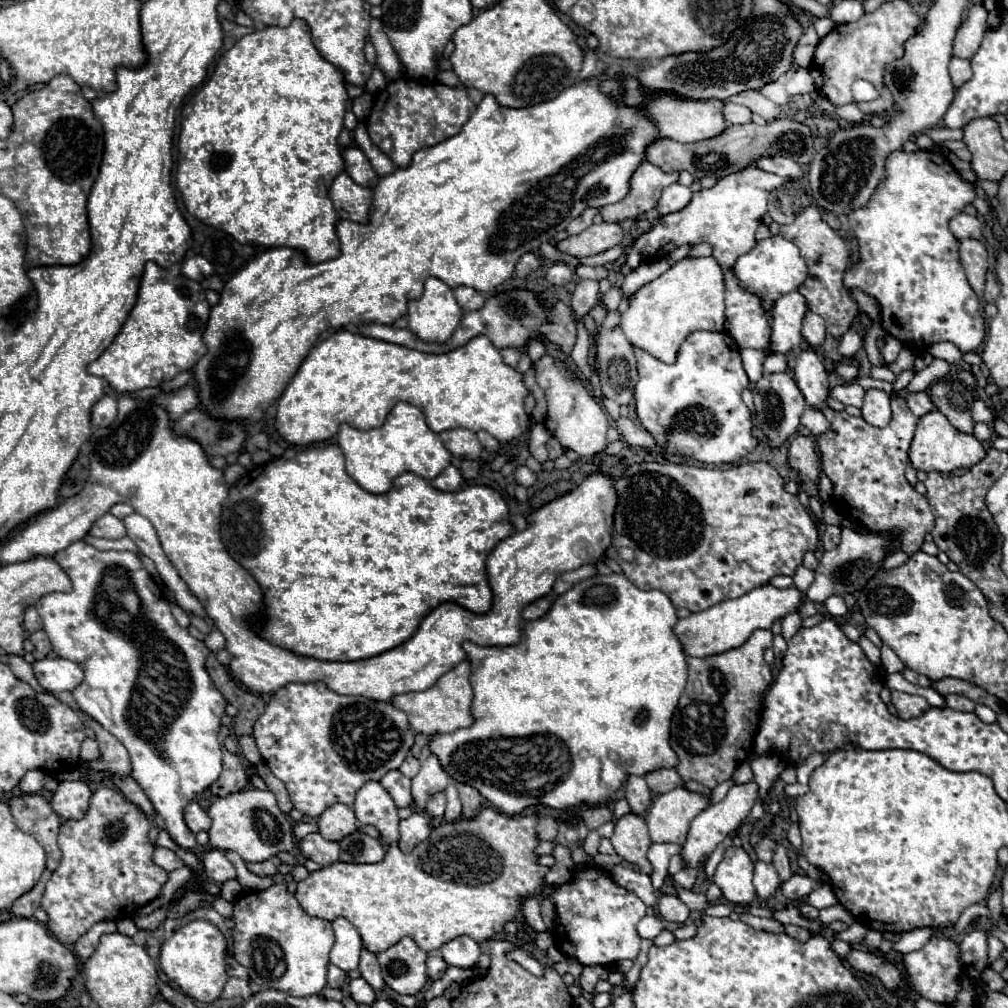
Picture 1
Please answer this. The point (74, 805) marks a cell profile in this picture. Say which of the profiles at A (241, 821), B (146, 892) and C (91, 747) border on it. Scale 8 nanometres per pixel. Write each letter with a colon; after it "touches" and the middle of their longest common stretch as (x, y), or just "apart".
A: apart
B: touches (86, 811)
C: apart

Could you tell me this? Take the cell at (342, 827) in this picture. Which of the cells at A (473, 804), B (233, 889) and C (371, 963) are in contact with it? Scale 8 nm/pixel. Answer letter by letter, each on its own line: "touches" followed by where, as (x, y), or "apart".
A: apart
B: apart
C: apart

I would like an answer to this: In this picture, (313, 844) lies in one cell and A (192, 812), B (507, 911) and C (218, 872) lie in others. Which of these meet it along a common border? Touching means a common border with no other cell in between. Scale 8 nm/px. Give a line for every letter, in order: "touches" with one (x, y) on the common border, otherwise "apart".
A: apart
B: touches (329, 864)
C: apart

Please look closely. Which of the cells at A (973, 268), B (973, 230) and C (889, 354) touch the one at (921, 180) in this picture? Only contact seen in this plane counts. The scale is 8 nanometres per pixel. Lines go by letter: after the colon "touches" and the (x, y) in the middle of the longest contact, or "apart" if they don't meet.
A: touches (965, 273)
B: touches (949, 226)
C: touches (898, 338)

